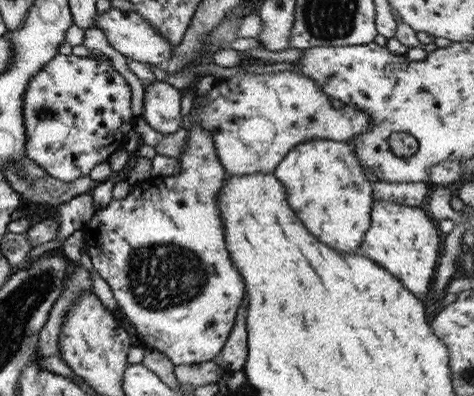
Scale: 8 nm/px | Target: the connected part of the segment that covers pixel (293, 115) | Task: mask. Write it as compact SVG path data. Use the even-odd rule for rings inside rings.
M293 71L290 72L273 72L269 74L243 74L239 76L233 76L227 80L217 81L213 85L213 89L191 108L191 111L185 117L182 117L182 124L185 130L189 130L193 125L201 125L204 129L207 129L212 136L212 141L218 156L218 162L221 164L226 176L245 176L245 174L255 174L255 172L261 172L261 174L267 174L267 172L273 172L277 167L277 164L281 162L282 158L291 150L292 146L305 142L311 139L327 139L334 141L348 142L351 137L357 136L362 132L365 132L368 127L368 116L362 111L353 109L353 107L347 107L343 105L341 109L333 109L328 100L328 97L319 91L319 86L315 86L314 80L305 75L299 75Z

